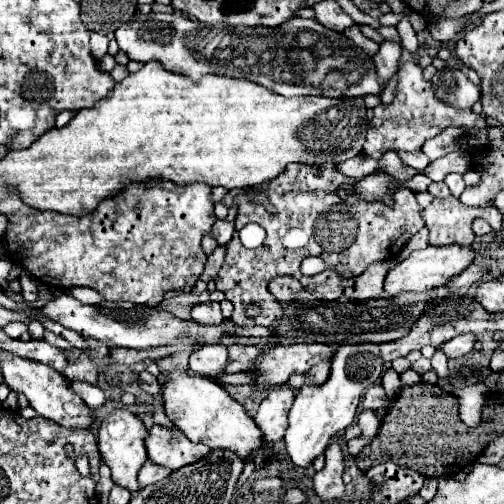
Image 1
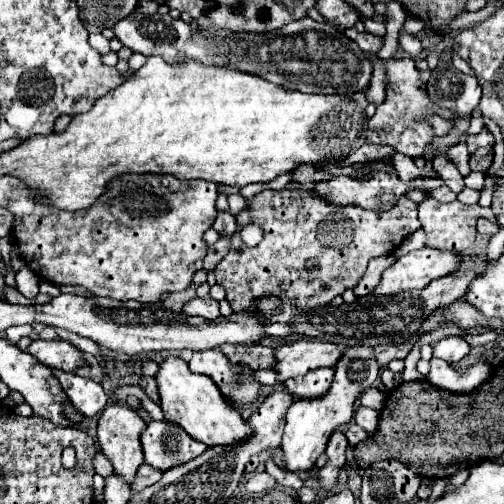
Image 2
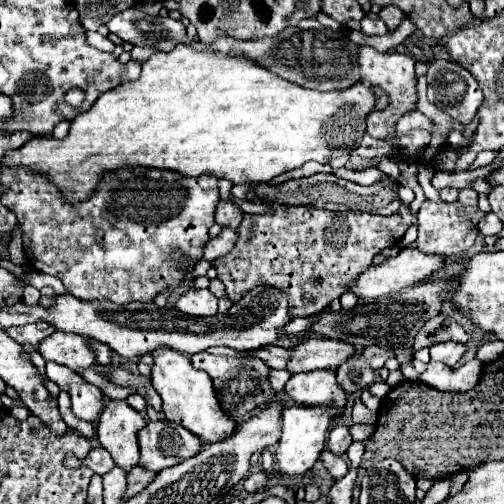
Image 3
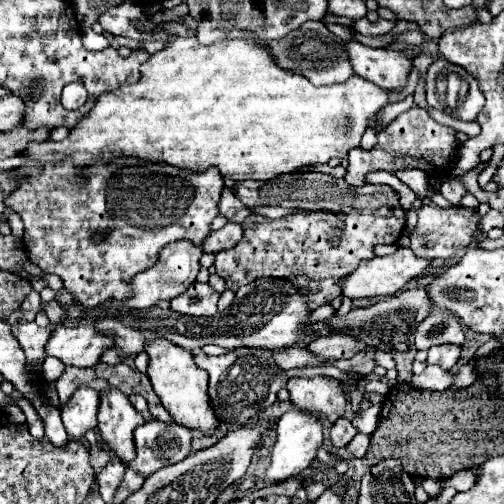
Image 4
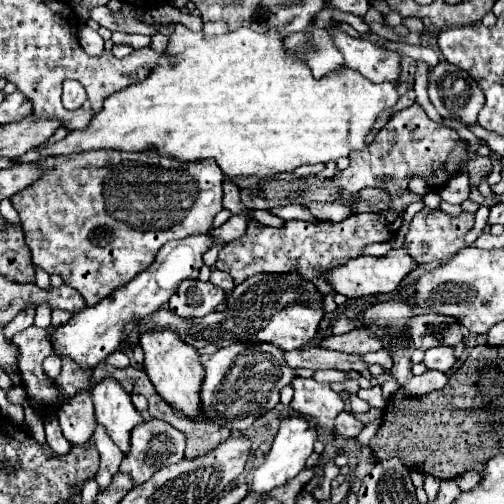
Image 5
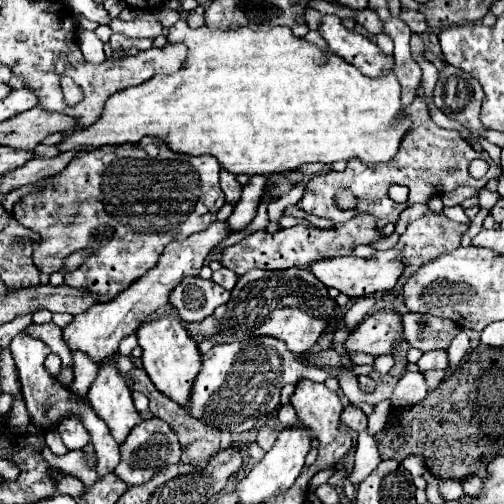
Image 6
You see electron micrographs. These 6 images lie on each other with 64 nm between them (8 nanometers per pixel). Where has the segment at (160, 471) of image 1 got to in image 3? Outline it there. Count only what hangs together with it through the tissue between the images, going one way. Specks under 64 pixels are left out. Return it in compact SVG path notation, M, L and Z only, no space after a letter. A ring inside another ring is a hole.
M136 466L130 474L128 474L128 488L126 488L126 494L124 494L124 500L132 498L134 494L138 494L140 490L144 490L144 486L148 482L152 482L156 478L156 474L152 470L146 470L146 468L140 468Z

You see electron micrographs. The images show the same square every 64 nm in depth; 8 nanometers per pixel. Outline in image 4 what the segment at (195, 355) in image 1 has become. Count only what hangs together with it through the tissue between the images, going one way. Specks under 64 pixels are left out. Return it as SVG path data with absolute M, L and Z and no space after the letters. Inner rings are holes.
M236 348L222 356L206 356L204 352L194 356L198 368L204 368L210 376L210 402L218 418L232 426L244 426L254 418L260 408L268 408L276 402L276 392L286 386L284 370L272 362L272 350L262 348Z

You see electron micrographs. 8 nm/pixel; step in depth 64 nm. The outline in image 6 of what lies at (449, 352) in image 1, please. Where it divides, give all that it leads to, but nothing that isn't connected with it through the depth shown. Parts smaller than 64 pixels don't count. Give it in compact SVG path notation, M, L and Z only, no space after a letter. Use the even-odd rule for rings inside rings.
M446 350L426 352L418 360L420 372L426 372L426 370L448 370L448 366L450 366L450 362L448 362L448 352Z

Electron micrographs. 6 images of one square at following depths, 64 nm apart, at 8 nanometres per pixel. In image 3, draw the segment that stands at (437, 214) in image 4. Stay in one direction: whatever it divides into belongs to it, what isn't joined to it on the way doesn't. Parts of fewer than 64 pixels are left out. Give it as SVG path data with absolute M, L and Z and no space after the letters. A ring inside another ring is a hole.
M424 200L424 204L418 210L418 240L414 246L426 254L442 254L442 256L456 256L466 252L476 236L478 236L478 220L482 218L482 212L478 206L464 206L460 202L452 204L440 204L432 200Z

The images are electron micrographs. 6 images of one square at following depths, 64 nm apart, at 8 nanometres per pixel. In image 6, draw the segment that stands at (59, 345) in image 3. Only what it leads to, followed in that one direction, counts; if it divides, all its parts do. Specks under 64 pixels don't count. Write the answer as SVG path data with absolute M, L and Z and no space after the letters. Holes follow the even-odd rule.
M214 222L208 230L204 230L200 234L192 234L180 242L170 242L164 248L164 252L160 254L156 268L150 268L148 274L140 276L140 280L132 282L116 298L94 304L92 308L88 308L88 312L74 316L74 320L62 330L62 338L68 344L68 348L88 354L88 358L92 358L92 362L96 362L96 364L100 364L100 360L108 360L108 356L112 356L112 352L118 352L120 340L130 336L132 332L136 332L136 328L138 328L136 324L140 320L144 320L148 314L152 314L158 308L162 308L164 304L168 304L170 292L176 288L176 284L180 284L182 278L200 274L200 268L204 266L204 258L228 234L230 232L224 222Z

